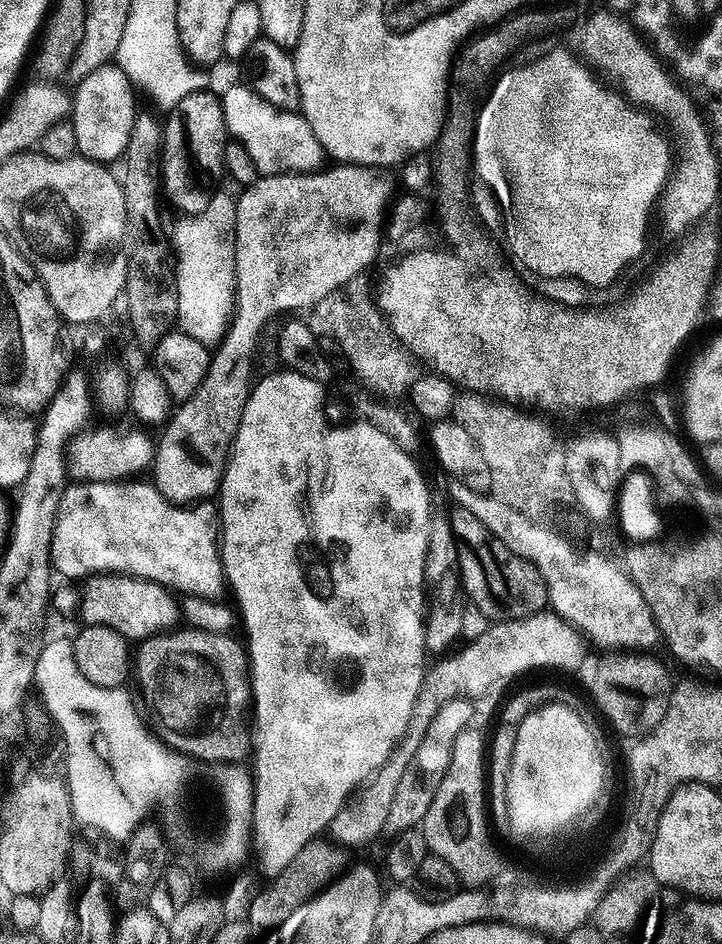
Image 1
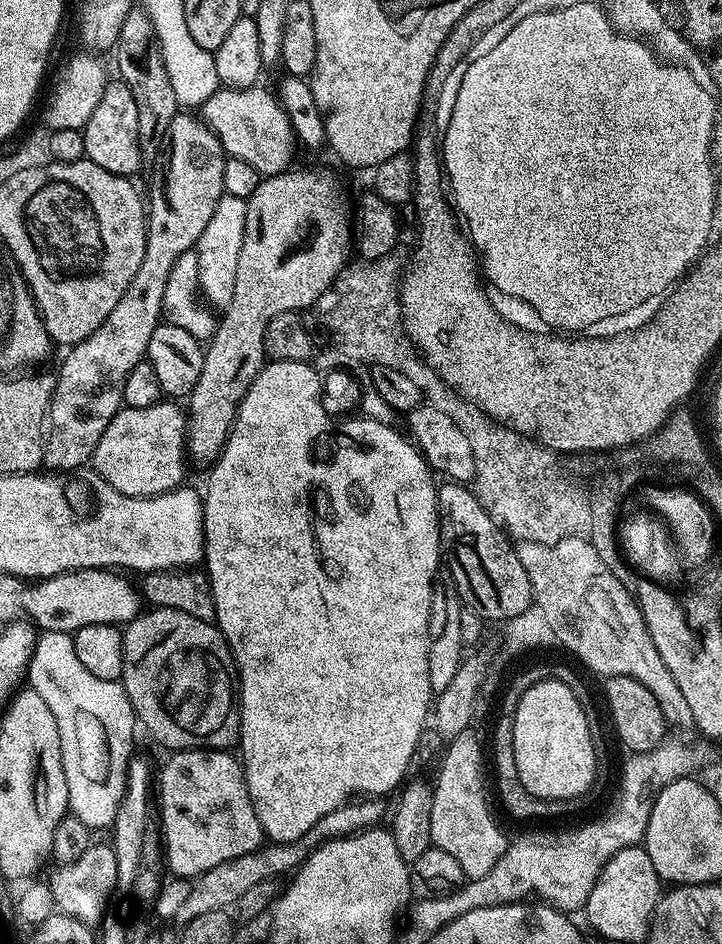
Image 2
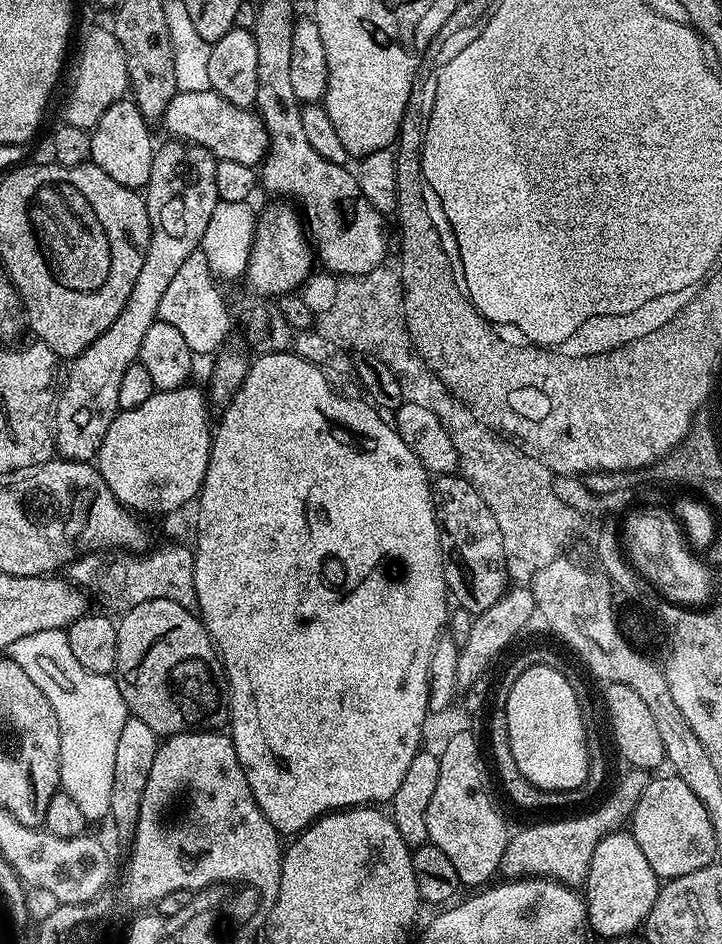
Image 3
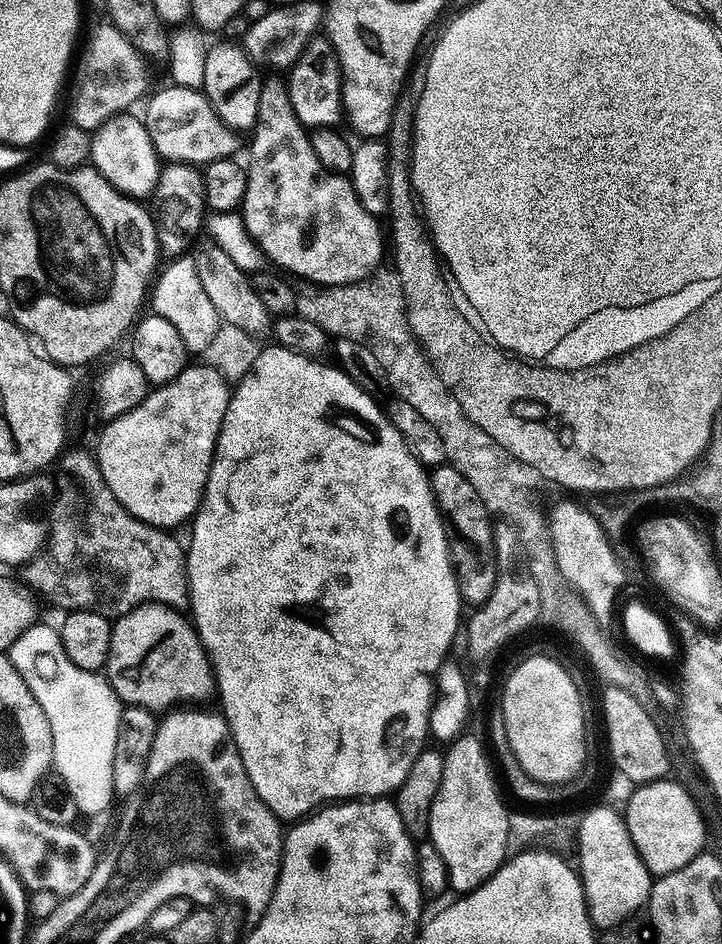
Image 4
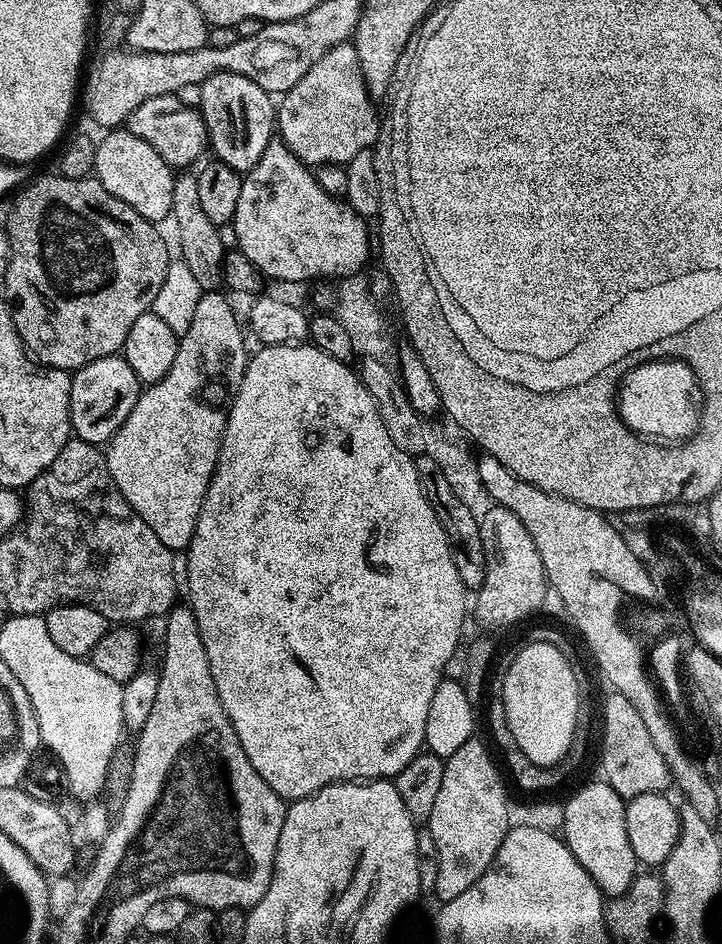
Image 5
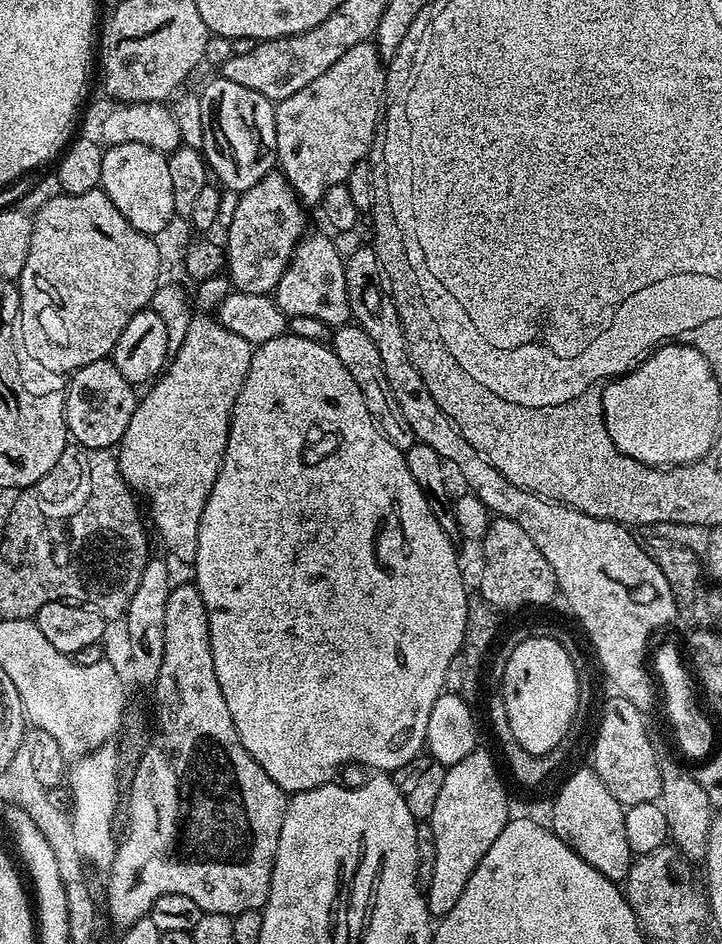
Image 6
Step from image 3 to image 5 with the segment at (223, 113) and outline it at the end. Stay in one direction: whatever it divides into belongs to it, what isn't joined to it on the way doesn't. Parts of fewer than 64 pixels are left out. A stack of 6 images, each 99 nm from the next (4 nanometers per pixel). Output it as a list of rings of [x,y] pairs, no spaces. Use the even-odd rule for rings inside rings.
[[[179,95],[159,96],[150,98],[129,114],[126,121],[126,131],[138,134],[142,142],[150,142],[154,150],[158,150],[160,157],[173,170],[188,170],[192,163],[203,154],[204,148],[209,147],[208,128],[204,125],[204,118],[195,107],[180,101]]]

